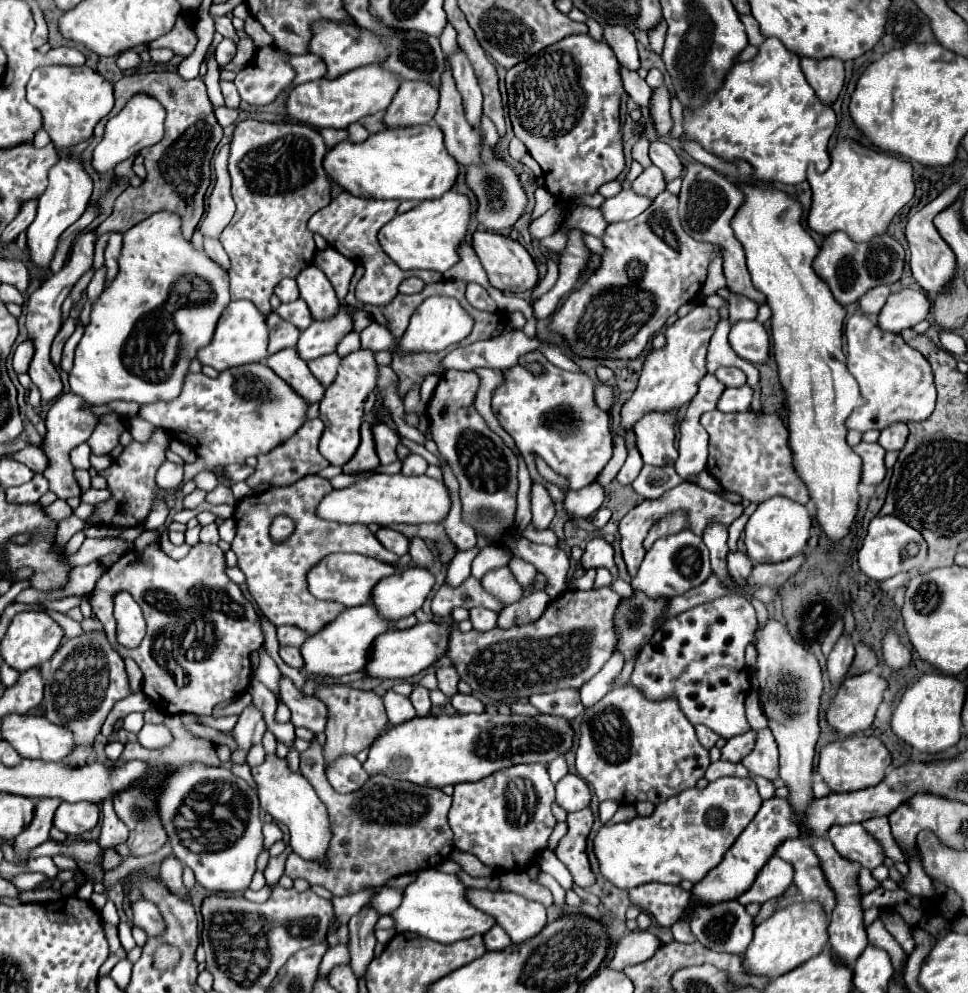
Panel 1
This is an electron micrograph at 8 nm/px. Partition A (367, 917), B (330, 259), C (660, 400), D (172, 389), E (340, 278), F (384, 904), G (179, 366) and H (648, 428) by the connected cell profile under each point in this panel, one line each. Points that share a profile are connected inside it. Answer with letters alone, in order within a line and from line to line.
A
B E
C
D G
F
H

